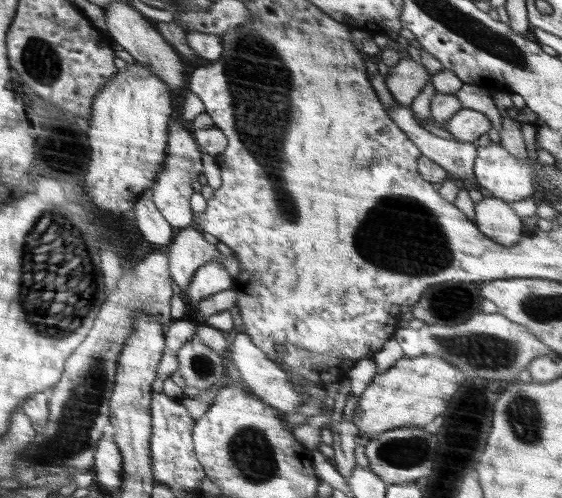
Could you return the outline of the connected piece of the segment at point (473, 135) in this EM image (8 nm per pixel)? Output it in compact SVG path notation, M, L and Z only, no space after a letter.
M461 108L443 127L457 142L476 142L492 128L488 117L475 109Z

